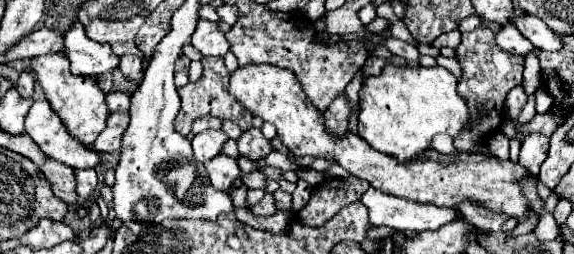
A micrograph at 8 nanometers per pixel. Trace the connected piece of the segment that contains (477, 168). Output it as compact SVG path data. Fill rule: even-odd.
M253 64L237 68L231 76L229 92L253 114L271 122L277 128L277 138L293 156L313 156L333 160L345 168L351 176L367 180L373 188L403 196L415 202L431 202L443 208L457 208L461 202L477 202L493 212L503 212L511 218L523 218L531 206L521 192L519 180L529 176L525 168L509 160L489 158L485 154L441 154L435 150L425 150L409 162L399 162L389 154L373 150L367 142L361 142L357 134L347 132L343 138L329 134L323 124L323 114L307 100L293 72L271 66Z

